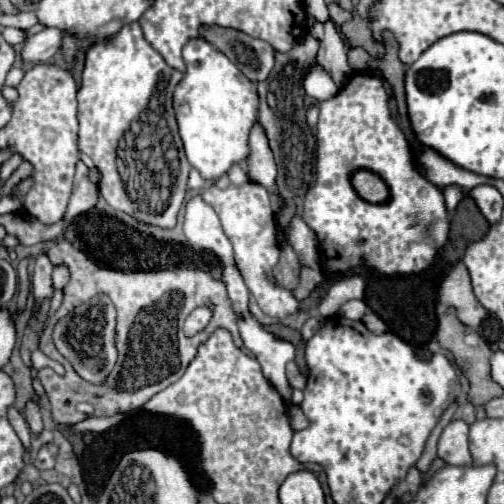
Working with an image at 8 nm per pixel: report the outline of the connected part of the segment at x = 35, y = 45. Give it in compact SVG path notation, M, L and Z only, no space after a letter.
M44 28L42 32L30 36L22 46L22 60L24 62L46 62L60 50L60 32L56 28Z

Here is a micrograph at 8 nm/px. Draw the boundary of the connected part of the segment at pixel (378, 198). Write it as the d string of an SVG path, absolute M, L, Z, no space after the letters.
M356 170L352 174L352 186L354 190L360 194L360 198L364 198L366 202L386 202L388 198L388 186L384 184L384 180L380 180L380 176L376 176L374 172L366 172L366 170Z

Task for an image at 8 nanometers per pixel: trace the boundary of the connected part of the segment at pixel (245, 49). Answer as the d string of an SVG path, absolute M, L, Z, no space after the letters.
M200 26L200 36L224 52L248 80L266 80L274 64L274 48L240 30L224 26Z

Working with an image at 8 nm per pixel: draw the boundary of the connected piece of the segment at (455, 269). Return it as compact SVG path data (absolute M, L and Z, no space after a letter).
M456 262L448 274L440 280L438 302L456 308L456 316L462 324L476 328L486 318L486 310L480 306L472 292L468 270L462 262Z

